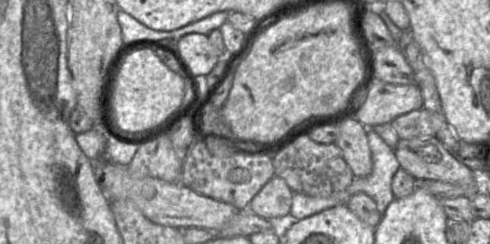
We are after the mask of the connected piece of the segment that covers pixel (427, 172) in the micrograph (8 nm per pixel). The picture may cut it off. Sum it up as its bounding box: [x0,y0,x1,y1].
[394,136,473,185]

